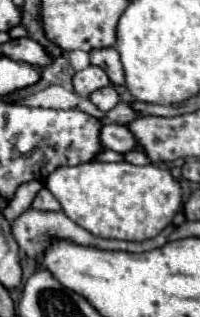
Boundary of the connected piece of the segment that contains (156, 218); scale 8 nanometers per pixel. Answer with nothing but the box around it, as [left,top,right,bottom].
[44,160,182,242]

